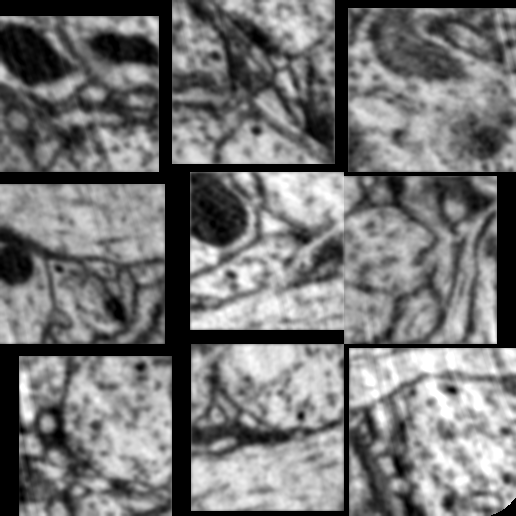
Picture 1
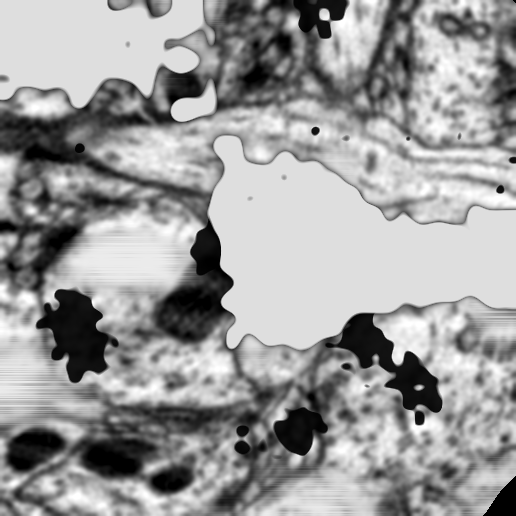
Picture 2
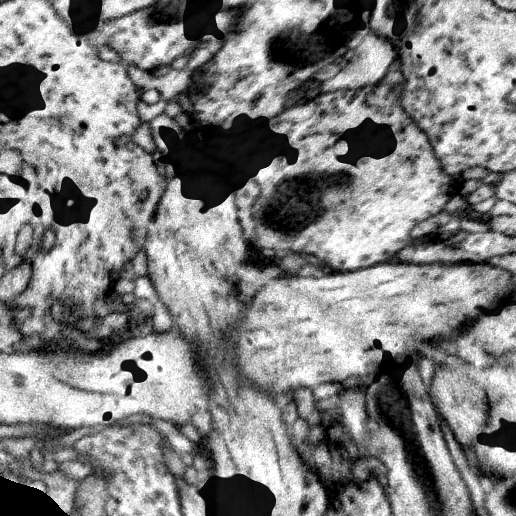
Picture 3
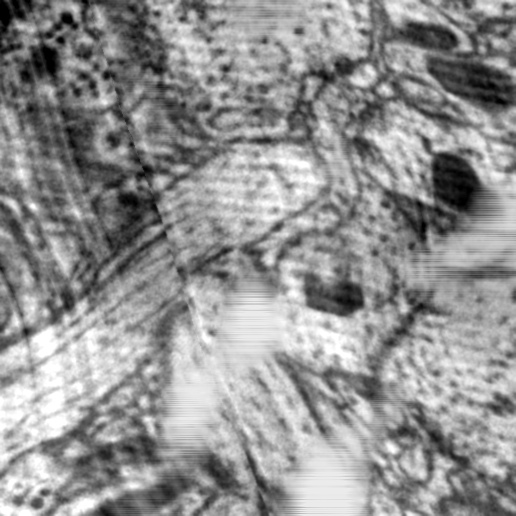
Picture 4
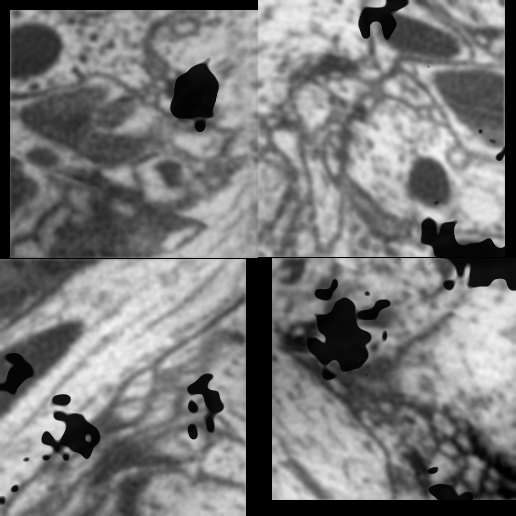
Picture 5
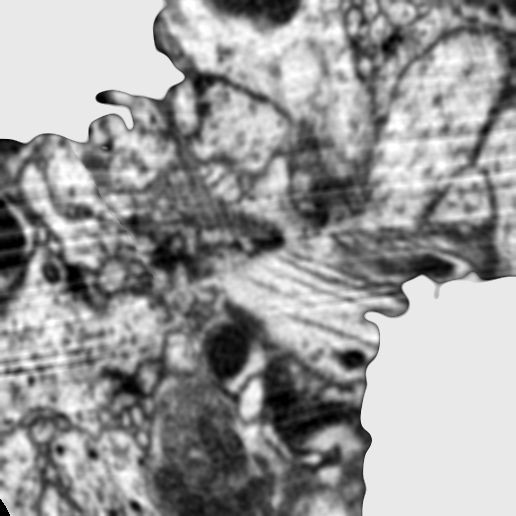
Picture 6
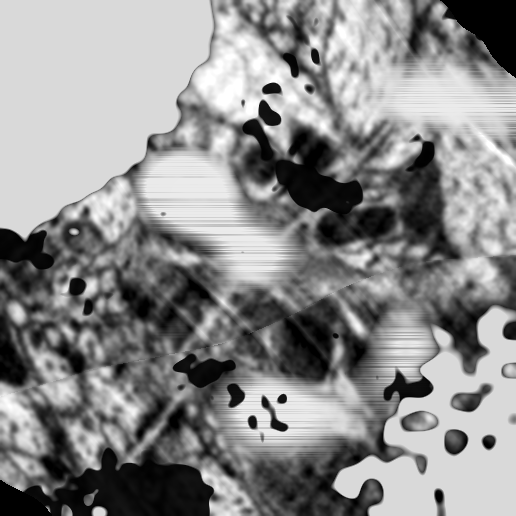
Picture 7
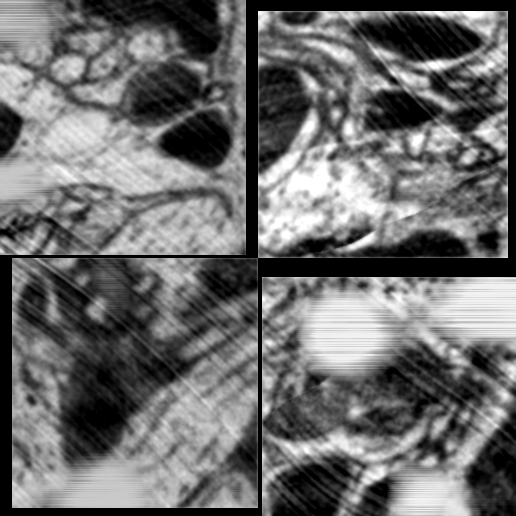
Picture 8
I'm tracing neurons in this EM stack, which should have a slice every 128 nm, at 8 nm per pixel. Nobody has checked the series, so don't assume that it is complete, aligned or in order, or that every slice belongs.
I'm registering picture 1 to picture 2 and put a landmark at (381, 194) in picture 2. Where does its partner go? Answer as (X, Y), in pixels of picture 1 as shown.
(216, 495)

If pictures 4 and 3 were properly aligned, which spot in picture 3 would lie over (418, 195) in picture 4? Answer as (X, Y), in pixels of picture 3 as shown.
(291, 94)

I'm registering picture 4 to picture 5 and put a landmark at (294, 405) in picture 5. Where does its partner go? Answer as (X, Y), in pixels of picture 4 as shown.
(252, 410)

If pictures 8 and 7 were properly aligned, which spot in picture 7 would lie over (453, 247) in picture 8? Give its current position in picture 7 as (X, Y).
(187, 254)

